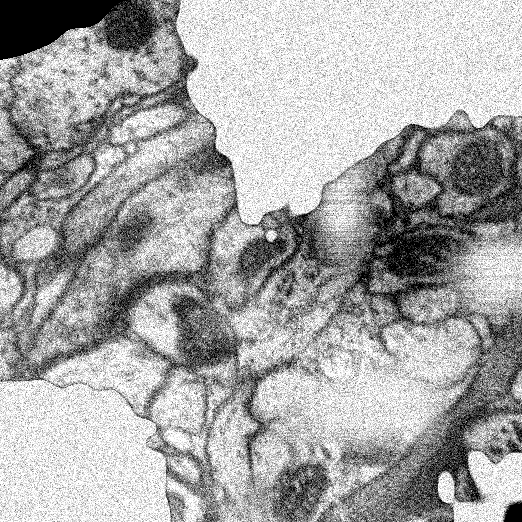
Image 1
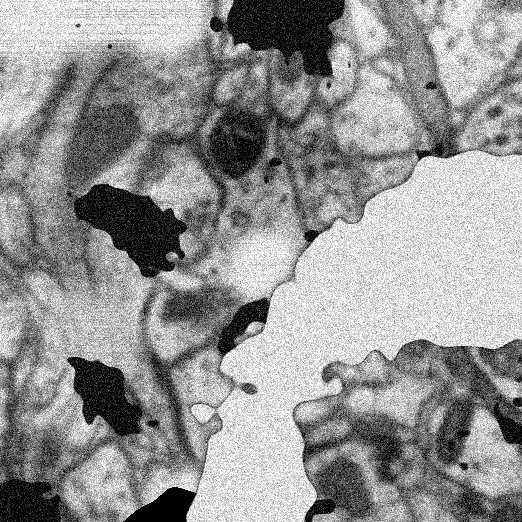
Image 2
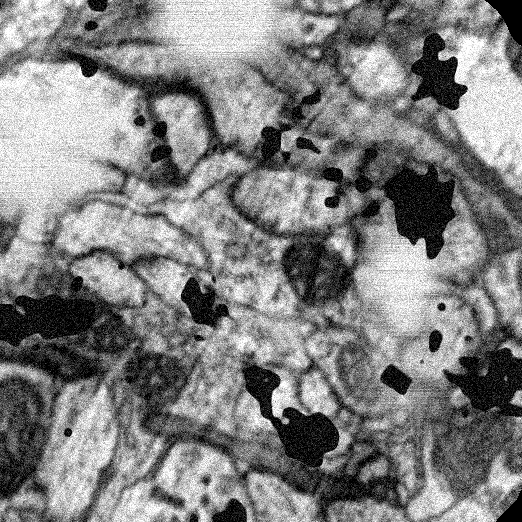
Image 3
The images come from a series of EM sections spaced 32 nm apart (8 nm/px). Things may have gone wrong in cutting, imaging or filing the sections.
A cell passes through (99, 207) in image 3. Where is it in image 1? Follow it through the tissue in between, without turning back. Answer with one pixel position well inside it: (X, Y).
(227, 453)

